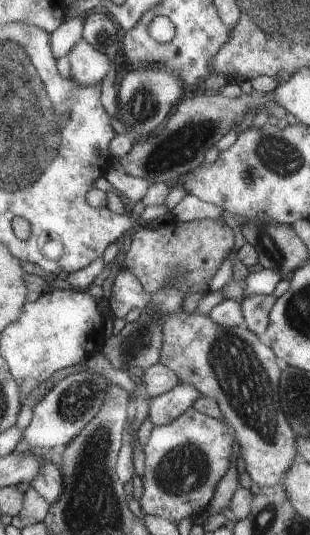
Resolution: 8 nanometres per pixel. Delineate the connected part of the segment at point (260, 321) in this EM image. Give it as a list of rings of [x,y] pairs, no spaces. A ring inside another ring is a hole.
[[[270,295],[246,296],[241,302],[244,326],[253,334],[260,335],[269,324],[269,313],[276,298]]]

